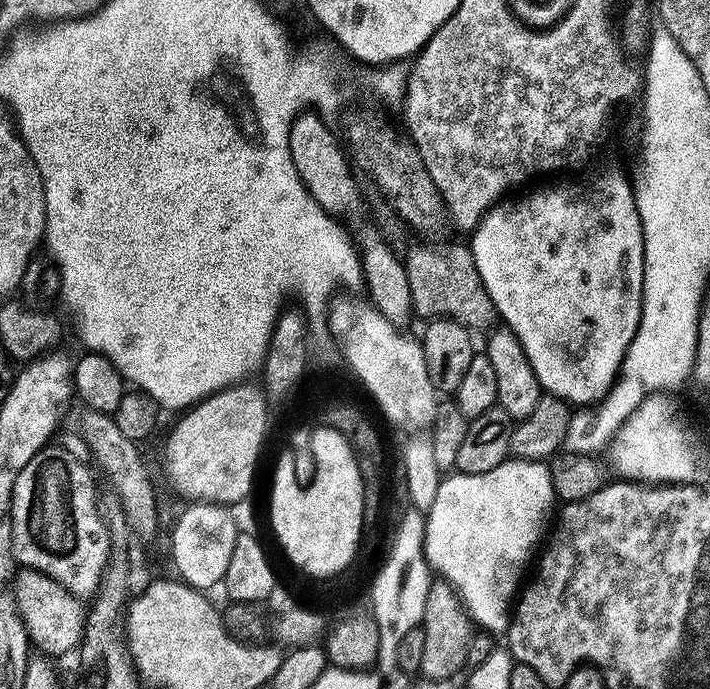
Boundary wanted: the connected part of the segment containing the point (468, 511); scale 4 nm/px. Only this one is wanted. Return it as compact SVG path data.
M510 458L500 463L494 470L486 471L484 474L466 475L464 473L454 472L441 479L438 492L436 492L436 498L434 498L434 502L432 503L432 508L430 508L425 517L424 556L430 570L437 575L439 573L441 575L439 577L455 589L456 595L461 600L469 619L479 629L482 627L490 632L500 633L500 635L507 631L508 624L511 620L512 605L524 576L522 572L525 570L525 565L534 548L536 546L538 548L539 544L543 541L545 535L544 528L548 518L549 520L551 519L552 513L550 514L550 512L552 506L554 505L555 507L555 504L556 499L553 490L551 469L543 461Z

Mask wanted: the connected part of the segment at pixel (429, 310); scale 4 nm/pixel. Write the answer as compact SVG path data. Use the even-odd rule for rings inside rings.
M423 242L414 245L404 254L404 263L407 270L410 294L412 295L412 311L424 315L424 318L443 318L446 320L458 320L462 327L469 330L484 328L488 330L497 323L496 307L486 294L486 286L478 274L478 266L472 263L471 247L460 244L448 244L449 242Z

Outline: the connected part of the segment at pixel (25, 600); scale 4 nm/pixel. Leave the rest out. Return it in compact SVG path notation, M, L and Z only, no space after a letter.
M21 567L12 579L11 590L16 599L17 610L28 634L29 641L36 644L45 657L55 658L63 652L79 649L82 644L86 608L77 597L72 596L54 578L33 568Z

